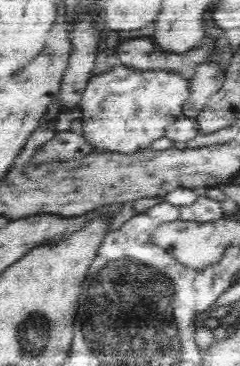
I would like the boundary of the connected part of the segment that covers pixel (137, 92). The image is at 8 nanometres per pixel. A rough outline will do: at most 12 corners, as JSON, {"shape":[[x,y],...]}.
{"shape":[[120,65],[79,102],[93,151],[150,148],[181,116],[189,79]]}

